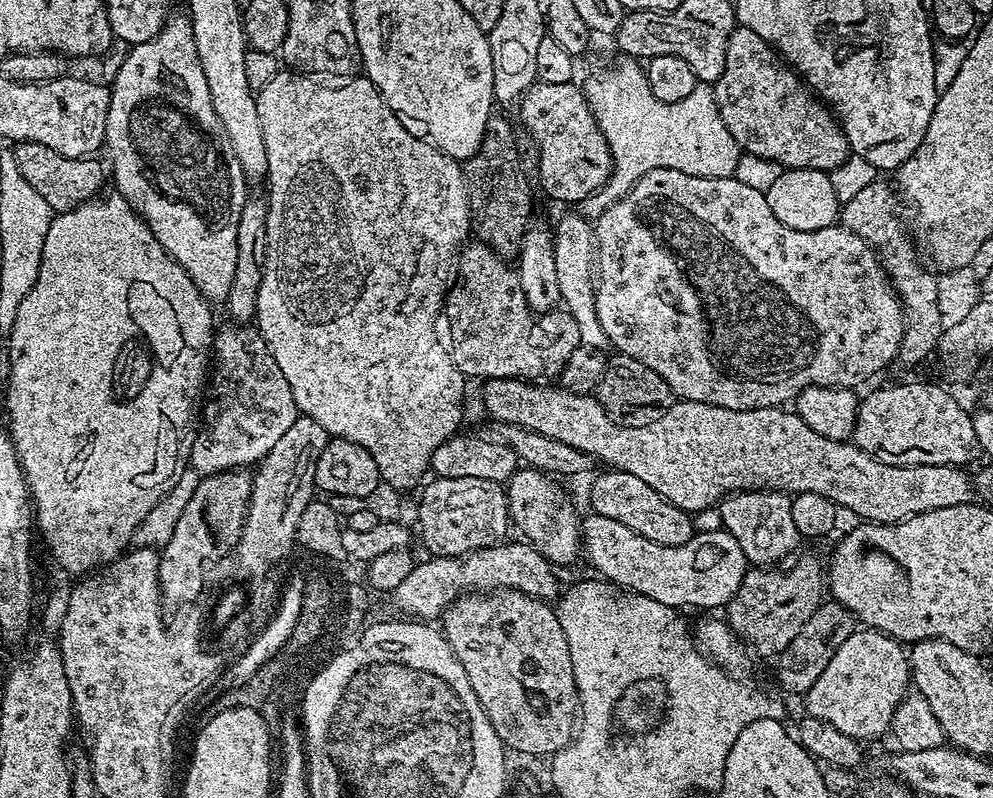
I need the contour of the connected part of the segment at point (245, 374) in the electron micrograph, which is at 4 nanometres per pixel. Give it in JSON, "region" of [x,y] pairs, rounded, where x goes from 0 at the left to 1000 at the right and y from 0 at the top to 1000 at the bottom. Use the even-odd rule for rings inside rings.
{"region":[[[230,404],[223,416],[221,412],[217,417],[213,440],[216,460],[211,466],[211,499],[203,506],[203,525],[199,531],[191,578],[193,588],[201,593],[202,598],[215,596],[221,591],[250,589],[261,583],[266,571],[276,564],[276,559],[284,550],[284,544],[296,534],[300,520],[296,494],[292,494],[292,479],[284,474],[284,464],[280,464],[280,454],[276,454],[276,444],[272,444],[261,411],[247,409],[242,404]]]}

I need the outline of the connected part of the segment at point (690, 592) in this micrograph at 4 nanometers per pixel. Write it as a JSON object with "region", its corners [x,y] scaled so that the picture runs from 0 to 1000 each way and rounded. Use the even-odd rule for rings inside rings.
{"region":[[[599,644],[587,648],[584,659],[586,697],[601,723],[630,742],[659,749],[667,759],[682,764],[689,762],[728,763],[747,734],[747,724],[755,711],[747,684],[731,665],[701,667],[687,684],[667,684],[638,669],[634,659],[626,659],[616,649]]]}

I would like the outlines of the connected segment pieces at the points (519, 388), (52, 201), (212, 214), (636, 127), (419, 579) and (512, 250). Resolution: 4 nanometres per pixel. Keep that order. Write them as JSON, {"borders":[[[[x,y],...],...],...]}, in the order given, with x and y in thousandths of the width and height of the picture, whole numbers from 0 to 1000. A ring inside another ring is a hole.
{"borders":[[[[488,476],[485,486],[487,511],[499,529],[520,531],[531,541],[550,544],[550,549],[558,554],[570,554],[570,559],[578,559],[578,564],[588,568],[597,578],[605,576],[613,588],[638,594],[638,599],[647,599],[651,609],[663,614],[667,624],[694,644],[724,633],[729,623],[739,617],[754,614],[828,619],[828,624],[836,624],[843,638],[855,637],[860,645],[866,647],[862,649],[876,657],[903,657],[937,639],[949,639],[949,634],[977,632],[981,627],[981,607],[977,596],[971,593],[974,590],[970,585],[961,581],[889,581],[854,551],[837,551],[828,549],[828,544],[820,544],[820,539],[808,529],[801,514],[790,509],[731,514],[698,501],[685,501],[678,504],[664,524],[633,534],[619,531],[599,495],[587,496],[573,491],[567,484],[549,484],[531,476]]],[[[38,178],[16,180],[14,189],[22,223],[26,223],[26,228],[30,228],[30,233],[34,233],[34,238],[38,238],[42,248],[46,248],[53,267],[69,266],[72,261],[77,261],[89,251],[96,251],[102,244],[101,234],[105,231],[105,218],[107,223],[107,211],[97,198],[66,198]]],[[[174,19],[164,38],[151,53],[132,56],[128,61],[129,71],[121,80],[121,88],[111,104],[111,122],[109,125],[109,142],[107,143],[107,168],[105,179],[107,192],[113,199],[111,218],[115,221],[116,237],[127,248],[127,253],[137,267],[149,279],[149,287],[159,298],[159,303],[172,321],[187,338],[187,343],[199,358],[205,375],[210,378],[229,377],[232,368],[232,353],[236,353],[236,337],[240,335],[240,273],[244,273],[244,258],[251,249],[251,232],[246,224],[246,214],[236,193],[236,183],[228,168],[228,158],[224,158],[224,148],[220,148],[220,138],[216,138],[216,127],[211,123],[211,103],[207,103],[207,88],[203,88],[199,73],[199,58],[193,41],[193,26],[188,19]]],[[[625,69],[617,85],[608,85],[587,107],[594,138],[610,173],[616,194],[616,217],[598,243],[585,251],[582,266],[598,278],[618,253],[628,247],[655,213],[687,213],[707,223],[740,221],[747,187],[739,178],[739,168],[731,163],[727,143],[723,143],[718,107],[701,104],[699,114],[687,128],[663,128],[655,118],[653,99],[646,76]]],[[[507,679],[493,684],[491,688],[479,688],[476,692],[465,694],[461,698],[441,698],[428,699],[429,702],[416,706],[413,721],[401,734],[397,743],[399,757],[404,762],[406,771],[411,774],[418,774],[423,779],[439,779],[446,773],[447,767],[454,762],[464,747],[468,744],[478,744],[480,742],[498,742],[506,737],[513,737],[519,742],[525,742],[531,747],[537,747],[539,752],[556,754],[561,751],[560,722],[557,708],[546,695],[542,688],[537,687],[531,679],[524,682],[514,682]]],[[[497,143],[491,150],[485,183],[481,183],[477,194],[465,206],[467,231],[471,236],[471,269],[478,299],[509,323],[523,322],[526,298],[538,276],[536,236],[524,207],[519,170],[515,153]]]]}

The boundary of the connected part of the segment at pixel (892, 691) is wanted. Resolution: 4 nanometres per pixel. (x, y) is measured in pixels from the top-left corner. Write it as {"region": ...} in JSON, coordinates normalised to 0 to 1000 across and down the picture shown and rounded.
{"region":[[[870,787],[858,792],[840,815],[840,825],[824,845],[824,855],[816,860],[809,877],[814,886],[813,896],[836,905],[836,910],[848,915],[848,920],[856,920],[856,925],[873,930],[897,914],[900,890],[915,862],[916,822],[911,808],[891,792]]]}

